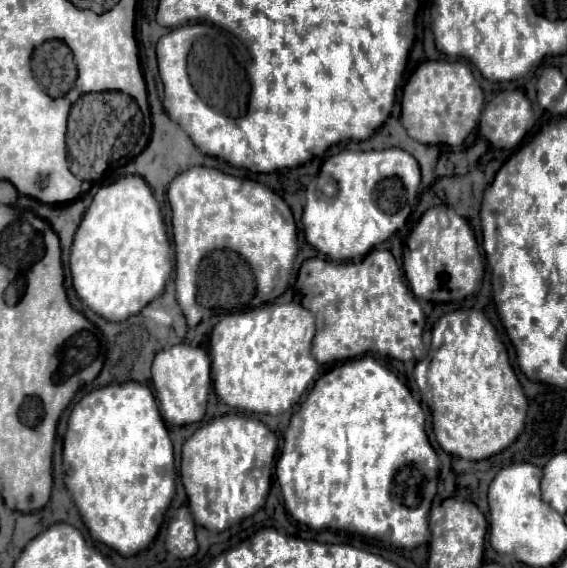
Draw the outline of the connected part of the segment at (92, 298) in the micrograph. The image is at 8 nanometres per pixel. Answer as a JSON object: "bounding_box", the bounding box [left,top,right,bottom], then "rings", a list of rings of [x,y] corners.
{"bounding_box":[69,175,171,323],"rings":[[[139,175],[123,177],[97,191],[91,207],[83,215],[83,221],[75,233],[69,267],[77,297],[91,311],[105,317],[111,323],[127,321],[163,293],[167,277],[171,273],[169,241],[163,229],[163,219],[159,215],[159,203],[155,201],[149,185]]]}

